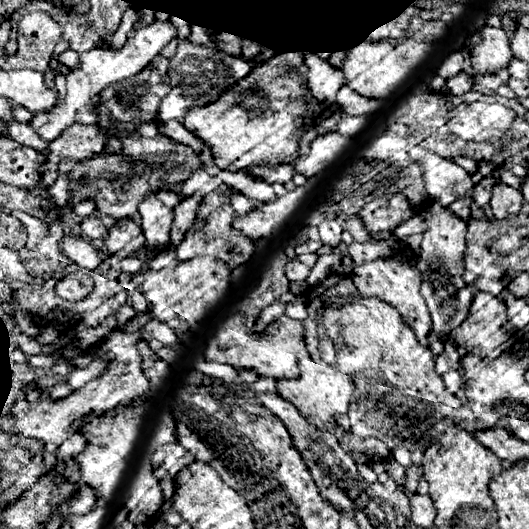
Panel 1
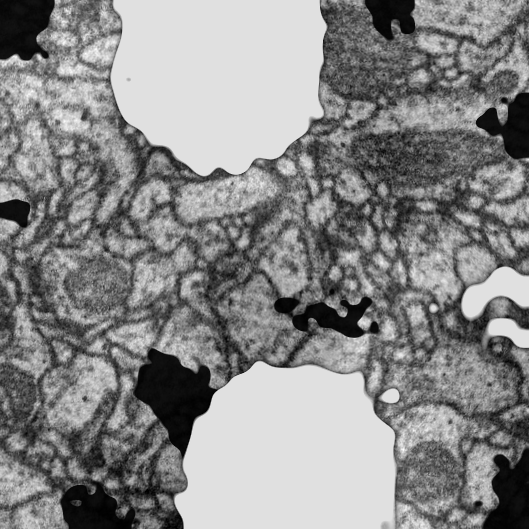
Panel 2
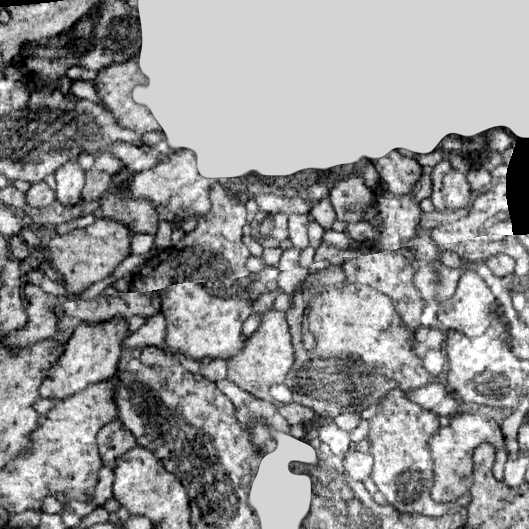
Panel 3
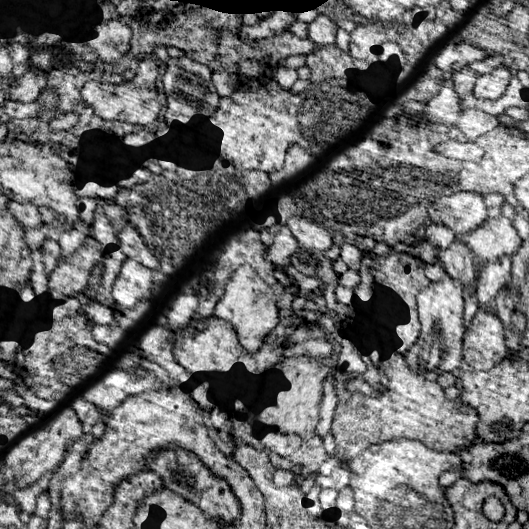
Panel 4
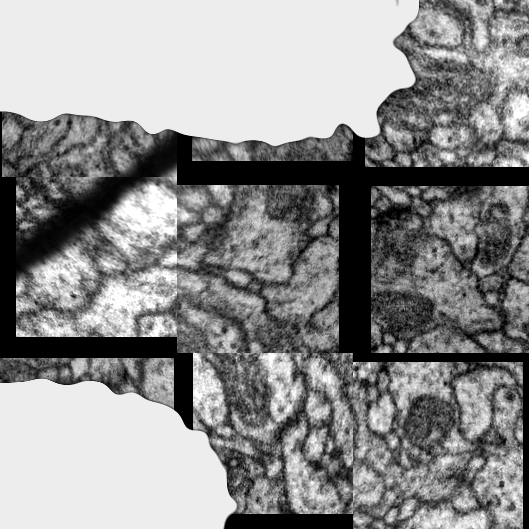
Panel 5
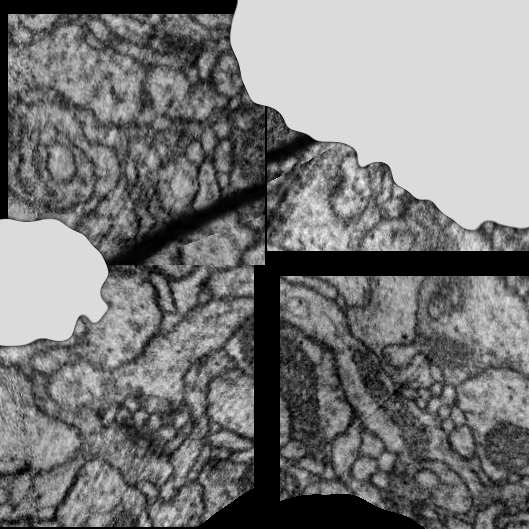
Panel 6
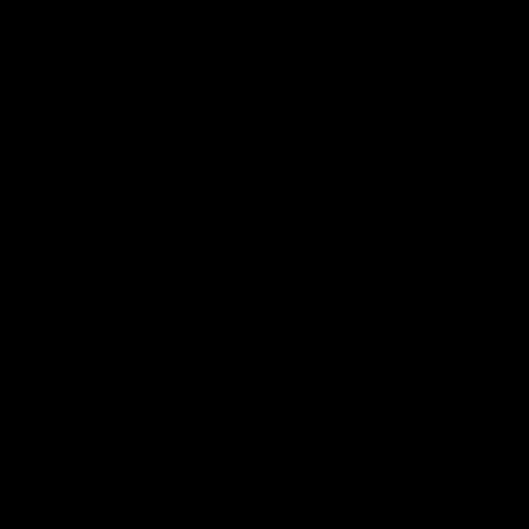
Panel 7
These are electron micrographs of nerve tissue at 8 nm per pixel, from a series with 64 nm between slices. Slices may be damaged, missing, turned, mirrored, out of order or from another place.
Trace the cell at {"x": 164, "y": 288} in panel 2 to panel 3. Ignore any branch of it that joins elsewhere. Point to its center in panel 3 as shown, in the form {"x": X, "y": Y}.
{"x": 92, "y": 355}

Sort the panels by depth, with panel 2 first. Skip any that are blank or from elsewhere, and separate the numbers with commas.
2, 4, 6, 5, 1, 3

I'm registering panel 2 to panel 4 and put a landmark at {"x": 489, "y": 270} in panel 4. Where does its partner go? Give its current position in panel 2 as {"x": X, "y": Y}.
{"x": 523, "y": 231}

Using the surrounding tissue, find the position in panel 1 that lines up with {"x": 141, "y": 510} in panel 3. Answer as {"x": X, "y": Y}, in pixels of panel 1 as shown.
{"x": 198, "y": 525}

